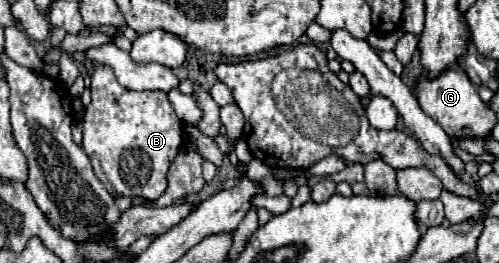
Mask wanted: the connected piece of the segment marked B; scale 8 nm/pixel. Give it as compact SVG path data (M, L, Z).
M100 64L92 72L92 102L86 106L84 114L84 140L82 148L90 158L90 164L94 168L94 174L98 180L104 184L104 188L114 196L128 196L128 198L144 198L144 200L158 200L166 192L166 172L170 164L176 160L178 152L184 146L184 130L182 122L178 120L168 94L158 92L158 90L148 90L148 92L134 92L118 84L112 68L106 68Z

